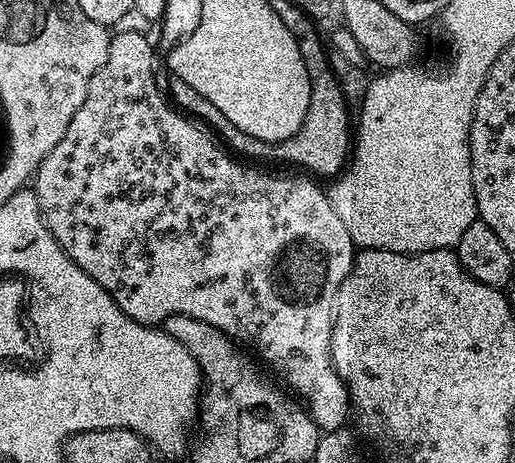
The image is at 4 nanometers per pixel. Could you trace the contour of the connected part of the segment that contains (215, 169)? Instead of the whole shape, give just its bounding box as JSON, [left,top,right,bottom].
[32,31,356,432]

